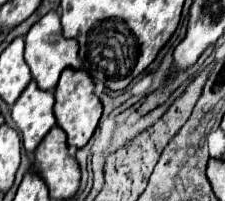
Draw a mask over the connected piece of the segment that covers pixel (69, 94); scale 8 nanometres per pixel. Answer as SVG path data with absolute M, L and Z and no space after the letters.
M67 68L61 74L59 84L55 86L55 118L57 118L57 126L61 126L67 132L69 146L77 146L77 148L85 146L93 136L101 116L103 116L103 104L95 94L95 80L85 70Z

